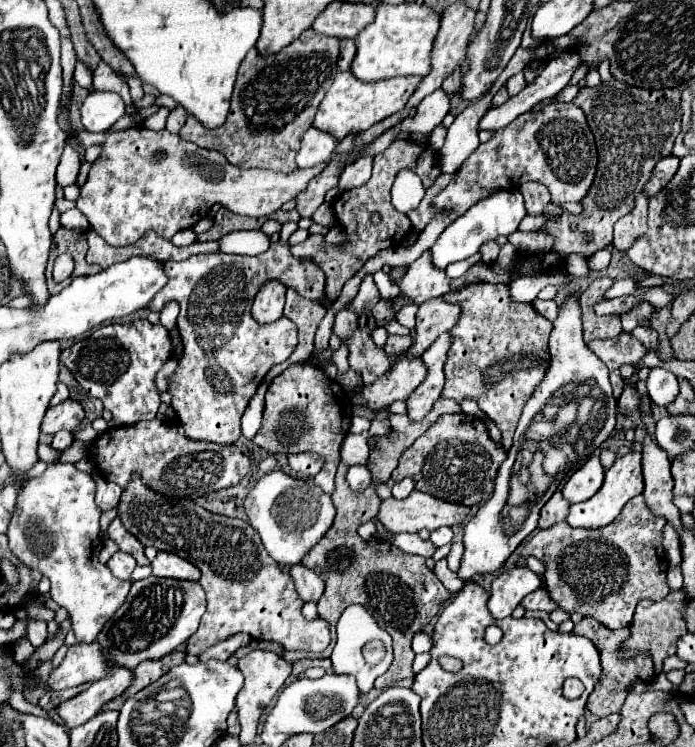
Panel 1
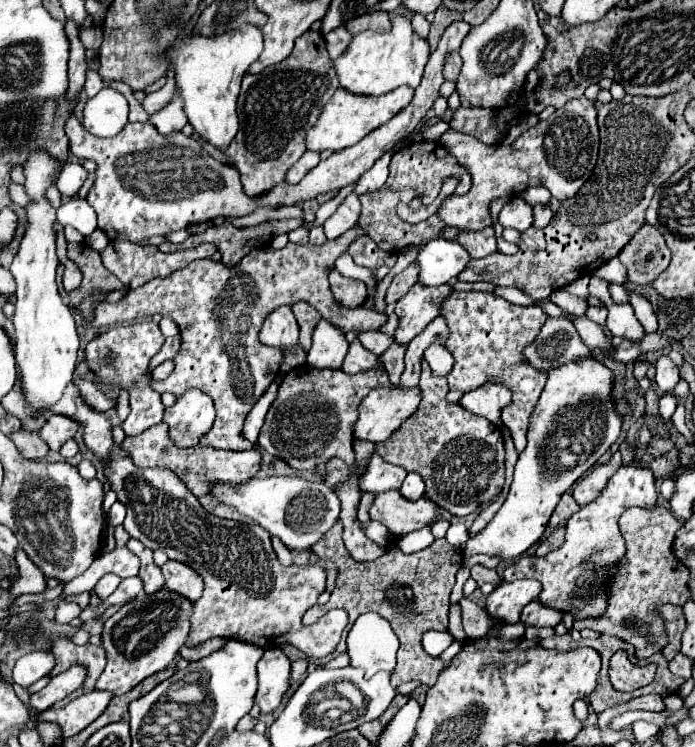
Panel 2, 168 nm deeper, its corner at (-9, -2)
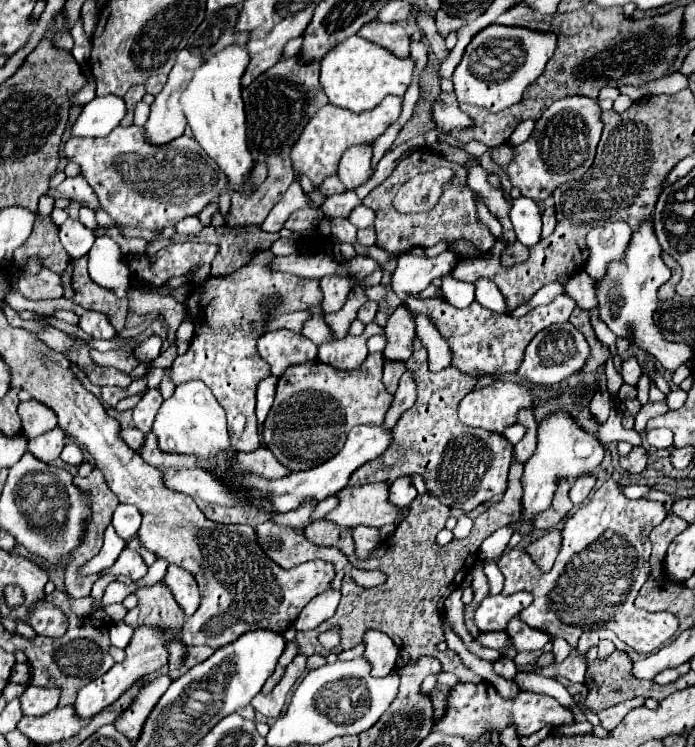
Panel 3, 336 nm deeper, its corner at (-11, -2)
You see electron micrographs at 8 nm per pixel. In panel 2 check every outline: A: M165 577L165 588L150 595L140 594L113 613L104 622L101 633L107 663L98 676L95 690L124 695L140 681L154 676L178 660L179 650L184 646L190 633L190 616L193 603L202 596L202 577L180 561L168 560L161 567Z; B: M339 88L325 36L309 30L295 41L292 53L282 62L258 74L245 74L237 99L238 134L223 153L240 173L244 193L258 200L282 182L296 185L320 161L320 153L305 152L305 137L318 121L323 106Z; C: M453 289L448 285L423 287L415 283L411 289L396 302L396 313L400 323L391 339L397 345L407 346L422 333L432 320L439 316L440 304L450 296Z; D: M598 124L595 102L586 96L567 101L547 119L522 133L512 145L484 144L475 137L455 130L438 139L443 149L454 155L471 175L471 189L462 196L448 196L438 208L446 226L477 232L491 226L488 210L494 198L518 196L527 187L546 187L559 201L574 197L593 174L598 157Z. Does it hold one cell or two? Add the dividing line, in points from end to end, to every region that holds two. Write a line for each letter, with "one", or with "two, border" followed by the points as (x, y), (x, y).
A: two, border (165, 588), (184, 596), (192, 604)
B: two, border (304, 151), (289, 167), (285, 174), (285, 181)
C: one
D: one

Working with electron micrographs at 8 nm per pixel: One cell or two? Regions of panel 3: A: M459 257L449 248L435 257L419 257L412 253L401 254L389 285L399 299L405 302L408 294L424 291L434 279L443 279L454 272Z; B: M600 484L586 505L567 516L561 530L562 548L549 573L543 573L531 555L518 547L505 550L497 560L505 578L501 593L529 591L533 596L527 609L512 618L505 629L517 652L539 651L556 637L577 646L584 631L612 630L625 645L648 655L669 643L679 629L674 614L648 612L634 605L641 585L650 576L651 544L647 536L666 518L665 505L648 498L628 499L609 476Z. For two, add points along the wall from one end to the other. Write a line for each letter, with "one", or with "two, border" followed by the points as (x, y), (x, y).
A: one
B: two, border (519, 616), (533, 627), (542, 628), (552, 637)

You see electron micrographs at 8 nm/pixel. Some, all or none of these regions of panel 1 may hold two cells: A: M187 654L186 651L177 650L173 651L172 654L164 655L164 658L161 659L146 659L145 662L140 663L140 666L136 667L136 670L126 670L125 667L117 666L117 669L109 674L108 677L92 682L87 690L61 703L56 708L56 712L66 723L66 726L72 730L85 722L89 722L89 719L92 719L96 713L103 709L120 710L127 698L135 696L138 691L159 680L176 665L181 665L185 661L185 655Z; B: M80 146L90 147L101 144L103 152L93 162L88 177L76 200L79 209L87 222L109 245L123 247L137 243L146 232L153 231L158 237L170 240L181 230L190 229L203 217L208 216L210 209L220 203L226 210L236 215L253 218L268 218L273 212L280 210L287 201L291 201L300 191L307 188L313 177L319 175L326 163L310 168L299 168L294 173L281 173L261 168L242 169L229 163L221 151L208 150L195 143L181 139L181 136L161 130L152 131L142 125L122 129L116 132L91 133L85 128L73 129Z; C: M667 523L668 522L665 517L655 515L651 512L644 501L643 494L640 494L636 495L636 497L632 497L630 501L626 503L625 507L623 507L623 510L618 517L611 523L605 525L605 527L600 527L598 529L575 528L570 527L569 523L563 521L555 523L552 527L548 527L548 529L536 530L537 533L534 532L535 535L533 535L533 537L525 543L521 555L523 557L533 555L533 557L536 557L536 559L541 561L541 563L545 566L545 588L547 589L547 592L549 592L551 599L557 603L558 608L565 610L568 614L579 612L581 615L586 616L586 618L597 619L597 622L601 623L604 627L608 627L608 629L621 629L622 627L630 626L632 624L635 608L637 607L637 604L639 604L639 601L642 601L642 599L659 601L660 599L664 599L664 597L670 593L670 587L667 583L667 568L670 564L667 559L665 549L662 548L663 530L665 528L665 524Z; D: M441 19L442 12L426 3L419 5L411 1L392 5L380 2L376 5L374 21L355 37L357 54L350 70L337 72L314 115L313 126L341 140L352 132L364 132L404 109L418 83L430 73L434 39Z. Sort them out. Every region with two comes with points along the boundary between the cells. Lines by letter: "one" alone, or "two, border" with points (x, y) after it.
A: two, border (135, 670), (132, 682), (124, 692), (109, 700), (103, 708)
B: one
C: one
D: two, border (350, 69), (362, 81), (375, 81), (408, 74), (423, 76)

